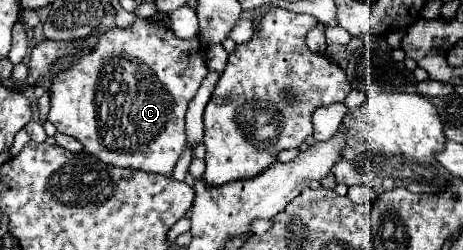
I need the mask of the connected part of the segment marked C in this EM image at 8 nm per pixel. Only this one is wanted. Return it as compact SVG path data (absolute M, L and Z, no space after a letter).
M144 17L126 29L112 25L100 35L90 53L78 55L76 63L52 77L48 121L54 123L58 131L78 139L86 153L96 155L108 165L170 175L186 141L186 107L204 81L204 73L208 73L206 47L202 49L200 39L178 39L168 27Z

